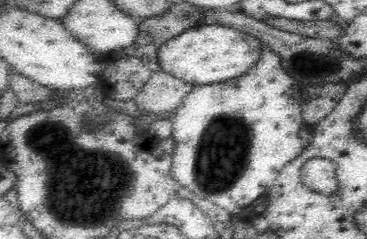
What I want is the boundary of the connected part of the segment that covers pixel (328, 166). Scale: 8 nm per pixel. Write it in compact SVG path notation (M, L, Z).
M312 158L301 168L301 180L308 191L325 196L334 196L338 192L337 176L330 160Z

